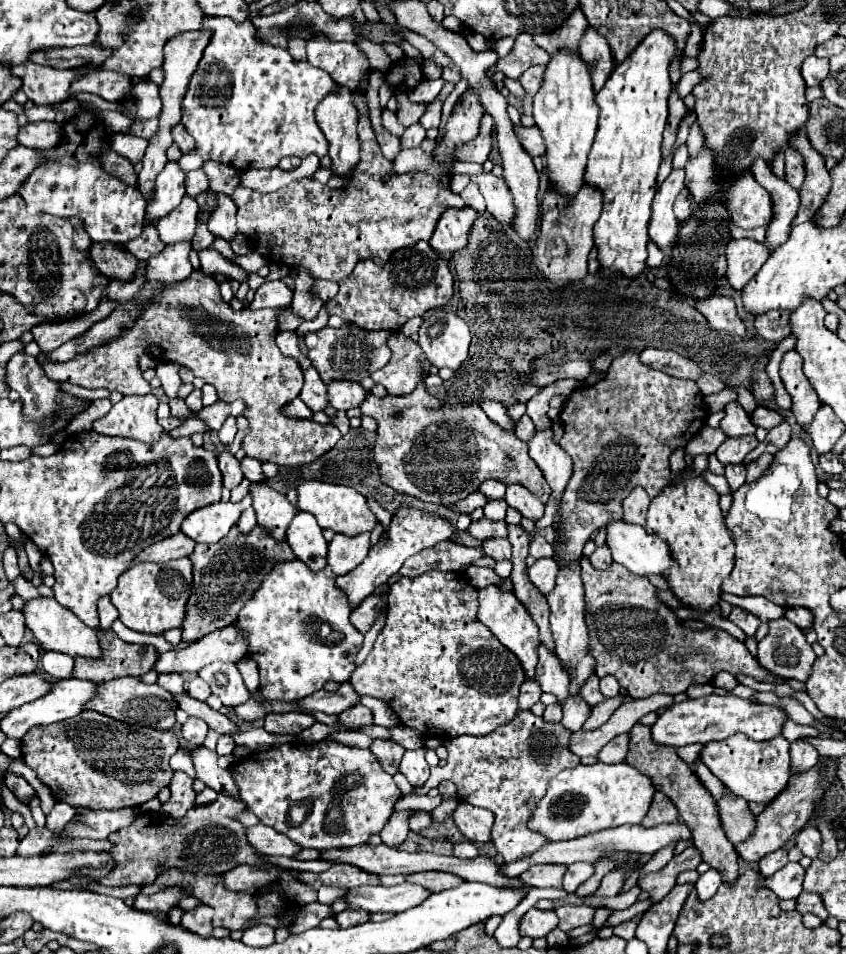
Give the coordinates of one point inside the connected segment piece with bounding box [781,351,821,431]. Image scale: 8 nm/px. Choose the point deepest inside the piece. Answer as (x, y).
(805, 402)

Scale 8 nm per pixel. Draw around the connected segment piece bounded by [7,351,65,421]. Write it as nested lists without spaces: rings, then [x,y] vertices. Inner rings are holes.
[[[21,351],[15,353],[7,365],[7,385],[9,389],[19,391],[23,413],[27,413],[31,421],[51,417],[51,413],[55,413],[55,405],[59,405],[59,397],[65,393],[59,383],[45,375],[35,357],[27,357]]]

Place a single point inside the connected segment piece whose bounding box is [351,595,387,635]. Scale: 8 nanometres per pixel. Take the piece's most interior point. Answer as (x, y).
(363, 617)

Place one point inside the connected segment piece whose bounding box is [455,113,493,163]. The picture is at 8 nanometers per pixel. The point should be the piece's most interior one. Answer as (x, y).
(478, 150)

